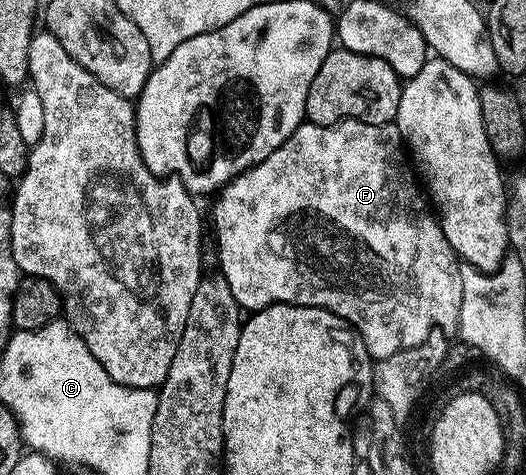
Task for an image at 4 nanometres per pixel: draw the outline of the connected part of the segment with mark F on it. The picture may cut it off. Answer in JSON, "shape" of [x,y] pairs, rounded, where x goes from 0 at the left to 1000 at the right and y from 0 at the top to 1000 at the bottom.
{"shape":[[[648,251],[643,259],[629,259],[614,267],[603,259],[576,257],[567,272],[559,272],[559,280],[551,280],[551,288],[536,305],[529,305],[529,314],[521,314],[521,322],[513,322],[513,331],[506,331],[506,339],[487,343],[475,356],[468,356],[452,373],[445,373],[435,385],[418,396],[409,413],[411,429],[403,436],[403,469],[399,461],[399,478],[411,484],[411,512],[418,518],[418,571],[416,577],[430,592],[430,600],[437,600],[437,617],[445,617],[445,634],[452,634],[458,651],[471,659],[500,655],[519,646],[523,638],[555,638],[563,646],[610,646],[616,655],[633,653],[656,682],[667,684],[681,699],[683,712],[688,716],[688,731],[707,745],[709,758],[726,758],[741,752],[743,745],[770,737],[774,731],[795,726],[817,697],[831,693],[857,693],[867,688],[875,676],[875,644],[878,642],[878,560],[867,547],[869,522],[856,507],[848,507],[844,486],[837,478],[835,459],[827,451],[812,453],[795,429],[783,427],[783,419],[791,419],[802,411],[802,394],[795,383],[793,362],[787,358],[785,345],[779,341],[778,328],[772,324],[770,303],[760,291],[760,276],[745,259],[696,259],[690,251]]]}

